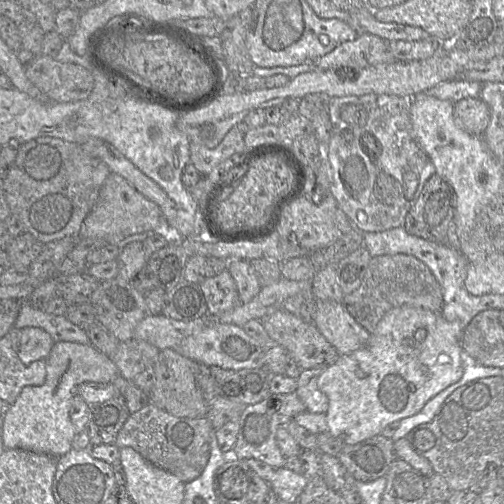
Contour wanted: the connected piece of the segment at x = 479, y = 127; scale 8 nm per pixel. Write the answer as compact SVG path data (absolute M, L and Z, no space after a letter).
M465 98L455 103L454 117L464 131L482 136L490 123L490 110L480 98Z

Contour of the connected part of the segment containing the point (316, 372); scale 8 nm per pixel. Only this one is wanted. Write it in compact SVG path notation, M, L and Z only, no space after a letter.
M325 367L303 369L297 378L295 393L304 403L307 412L326 413L328 409L328 397L318 388L317 380Z

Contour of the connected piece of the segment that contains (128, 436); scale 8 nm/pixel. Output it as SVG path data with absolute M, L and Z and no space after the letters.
M150 402L138 412L130 414L117 436L115 445L119 449L134 449L148 462L186 484L197 479L208 463L212 429L207 417L175 417Z

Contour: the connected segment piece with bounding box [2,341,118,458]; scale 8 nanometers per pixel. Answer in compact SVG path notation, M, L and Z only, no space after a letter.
M56 342L46 358L46 380L42 386L26 386L16 401L3 414L2 441L5 449L22 449L60 458L73 449L76 437L70 420L72 399L77 388L84 383L112 383L118 376L118 369L112 359L91 344Z

